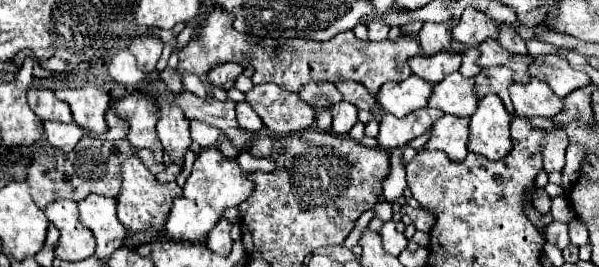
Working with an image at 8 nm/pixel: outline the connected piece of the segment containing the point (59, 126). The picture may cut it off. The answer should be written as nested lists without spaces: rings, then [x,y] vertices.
[[[44,122],[44,134],[46,134],[46,140],[54,148],[60,148],[64,152],[72,152],[74,146],[78,144],[78,140],[84,136],[82,128],[78,128],[78,124],[74,124],[74,122],[70,122],[70,124]]]

